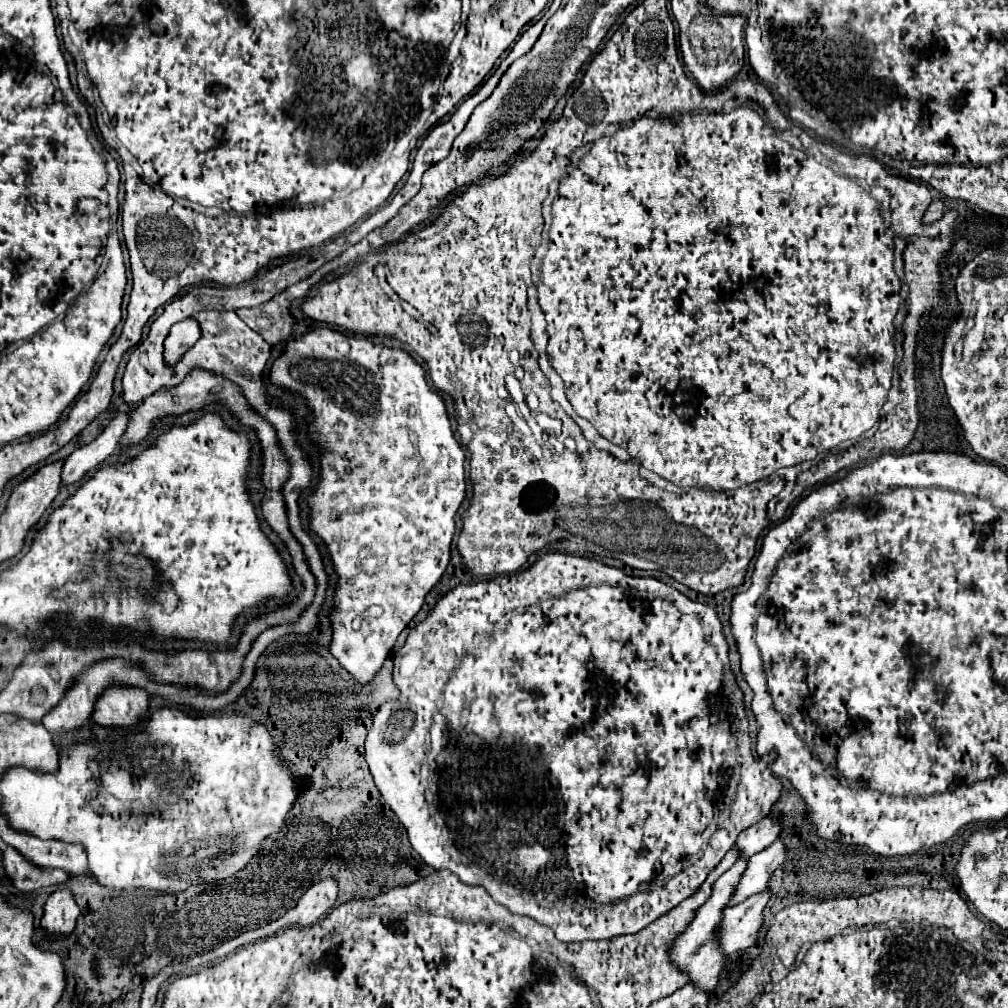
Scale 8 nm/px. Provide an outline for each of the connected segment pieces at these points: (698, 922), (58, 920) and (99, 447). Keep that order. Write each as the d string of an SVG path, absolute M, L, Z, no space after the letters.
M738 859L732 869L728 869L724 875L720 875L716 879L716 883L712 885L712 895L708 897L708 901L696 909L692 923L688 923L688 927L680 935L676 935L676 943L672 943L672 963L676 963L676 967L680 967L684 971L684 975L688 975L690 983L694 987L700 987L700 991L712 991L720 979L724 955L718 949L714 931L720 923L722 911L726 909L726 903L728 903L738 879L742 877L744 869L746 869L746 859Z
M60 889L60 891L54 891L44 905L42 927L52 935L56 933L68 935L76 927L78 915L80 915L80 909L76 905L72 891Z
M116 413L116 417L108 423L108 427L92 443L88 443L86 447L80 447L72 455L68 455L64 469L62 469L62 481L64 483L80 481L90 469L94 469L108 455L112 455L120 443L120 437L126 431L128 419L130 419L130 413Z

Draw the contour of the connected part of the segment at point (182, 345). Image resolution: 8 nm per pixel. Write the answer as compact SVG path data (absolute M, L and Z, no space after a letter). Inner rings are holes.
M188 317L180 323L174 323L164 341L166 361L176 363L182 357L182 353L186 353L196 343L196 339L200 339L200 325L196 323L196 319Z

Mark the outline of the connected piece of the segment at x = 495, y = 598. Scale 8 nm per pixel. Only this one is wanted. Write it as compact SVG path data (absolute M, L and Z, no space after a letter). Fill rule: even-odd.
M540 553L538 561L526 571L514 573L510 577L500 575L492 581L482 581L478 585L454 587L438 601L434 611L410 631L404 647L396 653L394 659L394 681L400 687L400 699L398 703L382 705L380 711L376 713L374 725L366 737L364 755L378 791L392 807L400 823L406 827L412 847L428 867L436 871L450 869L460 877L462 883L484 887L494 897L496 903L504 905L512 913L528 915L534 921L550 927L556 939L560 941L610 939L616 935L636 933L646 925L650 925L652 921L656 921L660 915L668 913L688 895L692 895L702 885L710 869L734 845L738 831L764 819L770 813L770 807L780 797L782 783L772 775L772 771L764 771L762 775L752 771L746 773L746 779L740 779L740 755L738 755L740 723L742 723L742 759L748 759L752 751L742 691L736 685L734 675L730 671L728 649L716 611L710 609L708 605L688 599L678 589L664 585L662 581L652 577L640 579L630 577L624 571L608 567L596 559L576 557L570 553ZM700 851L704 851L704 863L692 865L696 863L696 855L700 855ZM562 865L564 869L570 871L560 873ZM578 895L584 895L586 903L580 903Z

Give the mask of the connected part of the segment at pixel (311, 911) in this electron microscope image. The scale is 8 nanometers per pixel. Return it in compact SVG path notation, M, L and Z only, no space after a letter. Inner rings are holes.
M322 879L320 883L312 885L296 903L296 907L288 909L280 921L284 921L282 927L292 927L292 925L300 925L300 927L310 927L314 925L336 901L336 879Z

